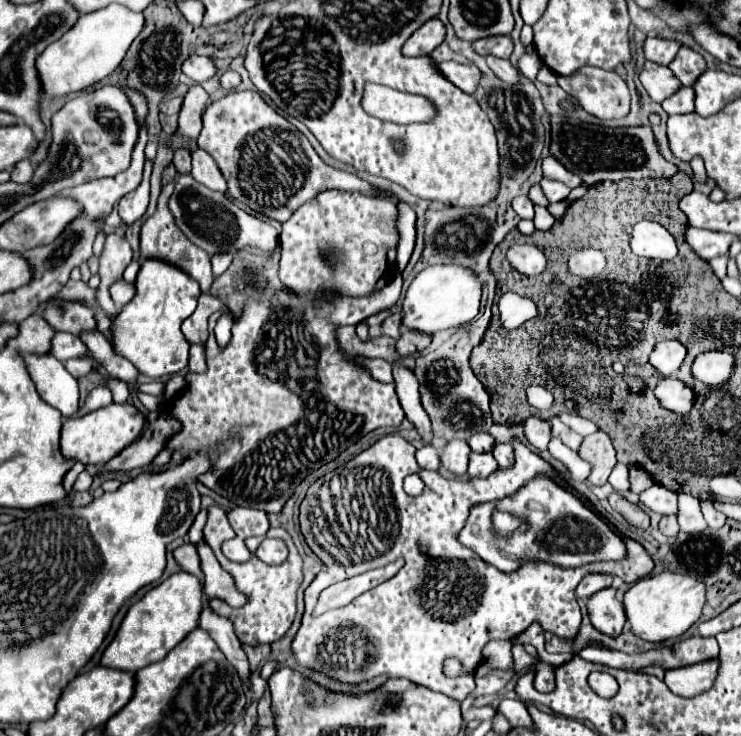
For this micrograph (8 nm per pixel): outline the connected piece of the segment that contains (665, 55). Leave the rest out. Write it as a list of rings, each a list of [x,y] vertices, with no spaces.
[[[648,37],[644,41],[646,61],[658,63],[658,65],[668,65],[674,59],[674,55],[678,53],[678,49],[680,49],[680,45],[676,41],[664,41],[658,37]]]

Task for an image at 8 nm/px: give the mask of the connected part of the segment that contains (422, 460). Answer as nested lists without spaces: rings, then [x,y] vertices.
[[[430,445],[422,447],[416,451],[416,461],[422,469],[438,469],[440,467],[440,459],[438,459],[438,451]]]

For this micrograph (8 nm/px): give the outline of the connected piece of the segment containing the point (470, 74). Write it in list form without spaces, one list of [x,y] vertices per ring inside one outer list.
[[[444,61],[438,63],[438,71],[442,71],[442,75],[446,75],[446,79],[450,79],[450,83],[454,83],[460,91],[466,93],[474,93],[480,81],[480,71],[474,65],[462,65],[462,63],[454,63],[454,61]]]

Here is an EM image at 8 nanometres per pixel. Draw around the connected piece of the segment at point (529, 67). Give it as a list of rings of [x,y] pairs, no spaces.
[[[524,53],[524,55],[518,59],[518,63],[516,63],[516,67],[520,69],[520,73],[522,73],[524,77],[528,77],[530,81],[536,79],[536,73],[538,73],[540,65],[542,65],[542,63],[540,63],[538,55],[530,55],[530,53]]]

